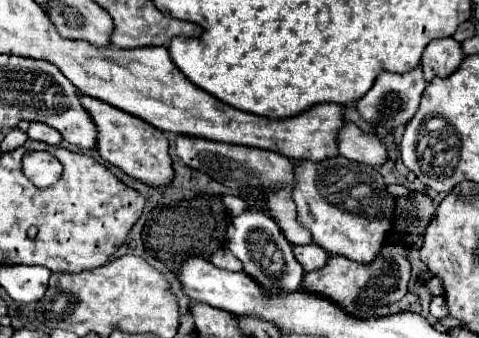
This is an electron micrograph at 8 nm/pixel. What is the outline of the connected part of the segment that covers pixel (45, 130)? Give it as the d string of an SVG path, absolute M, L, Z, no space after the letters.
M30 123L28 137L34 141L44 141L48 145L58 145L62 141L62 135L58 135L58 131L54 131L52 127L44 123Z

